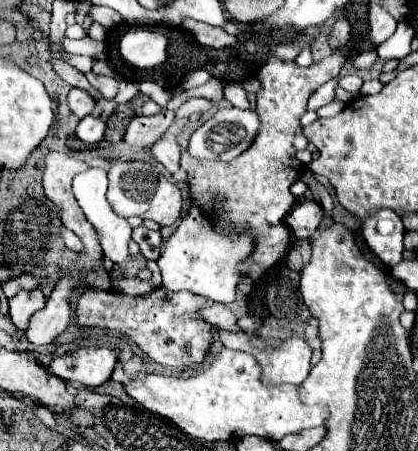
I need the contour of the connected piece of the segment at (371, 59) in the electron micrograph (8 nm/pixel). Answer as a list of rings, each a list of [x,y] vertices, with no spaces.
[[[366,50],[355,57],[353,64],[358,69],[369,69],[377,60],[376,50]]]

